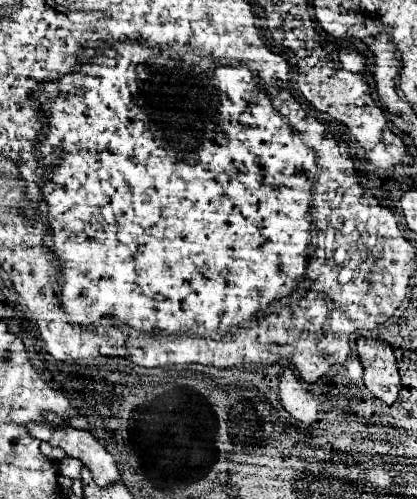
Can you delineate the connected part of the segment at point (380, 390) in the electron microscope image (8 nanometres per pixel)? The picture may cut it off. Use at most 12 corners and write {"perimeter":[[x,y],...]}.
{"perimeter":[[357,340],[367,390],[393,404],[401,390],[393,348]]}

